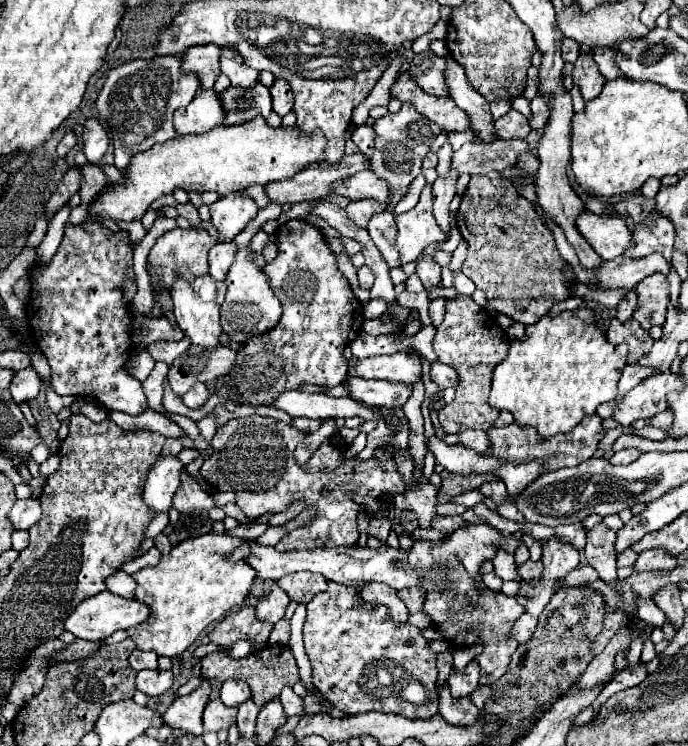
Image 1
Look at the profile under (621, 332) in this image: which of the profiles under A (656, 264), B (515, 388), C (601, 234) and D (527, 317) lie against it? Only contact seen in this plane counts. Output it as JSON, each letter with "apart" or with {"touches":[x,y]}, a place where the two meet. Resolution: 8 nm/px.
{"A":"apart","B":{"touches":[617,344]},"C":"apart","D":"apart"}

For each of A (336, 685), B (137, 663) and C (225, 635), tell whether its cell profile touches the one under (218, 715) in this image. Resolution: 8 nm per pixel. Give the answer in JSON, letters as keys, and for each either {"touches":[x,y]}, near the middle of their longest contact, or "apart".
{"A":"apart","B":"apart","C":"apart"}

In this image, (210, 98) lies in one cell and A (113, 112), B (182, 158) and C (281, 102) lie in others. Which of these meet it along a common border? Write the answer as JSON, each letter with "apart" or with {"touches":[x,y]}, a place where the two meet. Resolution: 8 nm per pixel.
{"A":{"touches":[180,107]},"B":{"touches":[199,133]},"C":"apart"}

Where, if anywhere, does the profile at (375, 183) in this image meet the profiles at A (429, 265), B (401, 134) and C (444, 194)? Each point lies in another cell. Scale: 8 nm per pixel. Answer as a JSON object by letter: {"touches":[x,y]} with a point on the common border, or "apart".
{"A":"apart","B":{"touches":[387,183]},"C":"apart"}

